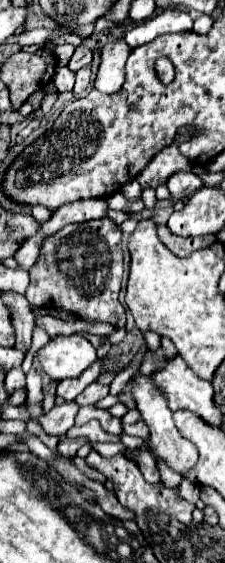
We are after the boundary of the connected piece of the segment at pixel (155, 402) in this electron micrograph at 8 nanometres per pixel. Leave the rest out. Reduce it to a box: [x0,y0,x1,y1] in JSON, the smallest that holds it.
[132,376,198,474]

